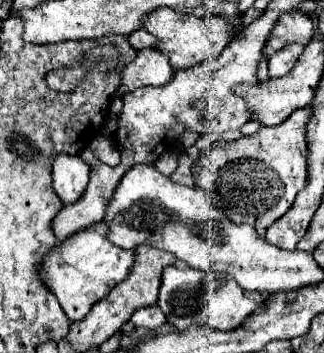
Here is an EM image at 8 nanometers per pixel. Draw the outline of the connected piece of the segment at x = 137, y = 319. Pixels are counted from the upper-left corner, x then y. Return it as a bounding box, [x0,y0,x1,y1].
[130,305,166,333]

